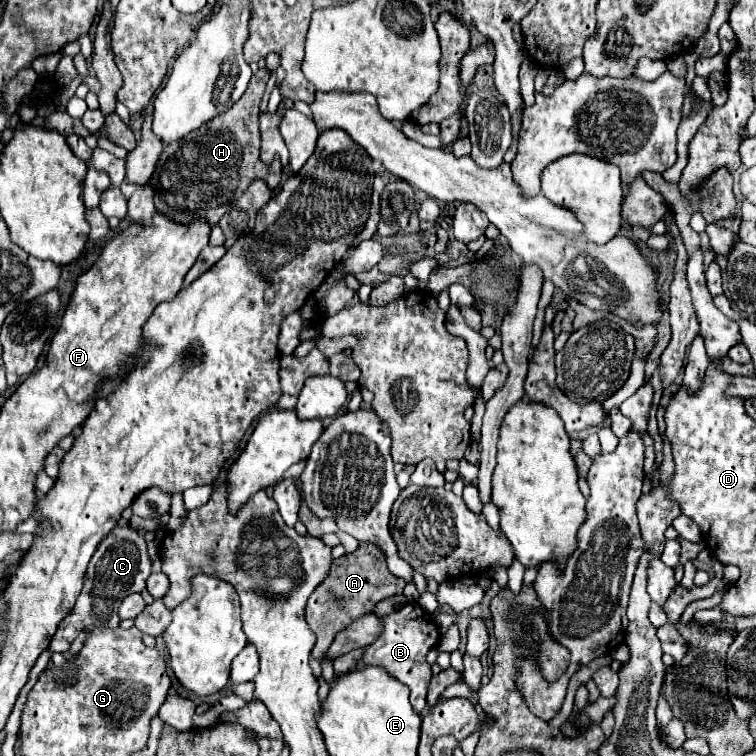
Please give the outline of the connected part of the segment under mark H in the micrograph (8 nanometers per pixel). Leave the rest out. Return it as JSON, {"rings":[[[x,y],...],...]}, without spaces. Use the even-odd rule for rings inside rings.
{"rings":[[[261,68],[257,74],[253,74],[245,96],[241,96],[241,100],[237,100],[227,112],[209,120],[203,128],[199,128],[199,132],[189,132],[181,140],[163,146],[157,168],[149,180],[151,188],[155,188],[157,212],[183,224],[203,216],[211,226],[215,226],[229,210],[229,204],[235,204],[255,178],[263,178],[271,190],[277,188],[281,182],[281,168],[265,166],[259,160],[259,104],[267,80],[269,70]]]}

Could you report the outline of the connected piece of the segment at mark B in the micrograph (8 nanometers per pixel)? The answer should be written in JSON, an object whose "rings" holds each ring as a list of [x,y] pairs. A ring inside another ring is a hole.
{"rings":[[[407,602],[403,608],[383,616],[381,620],[383,620],[383,632],[379,634],[379,638],[375,642],[371,642],[365,648],[361,660],[351,670],[361,670],[365,666],[385,668],[393,678],[401,680],[411,690],[411,706],[415,712],[423,714],[423,710],[427,706],[427,700],[425,700],[427,686],[431,680],[431,664],[427,662],[427,652],[431,648],[435,648],[439,642],[439,636],[441,636],[439,626],[431,618],[431,614],[421,610],[421,606],[417,602]]]}

